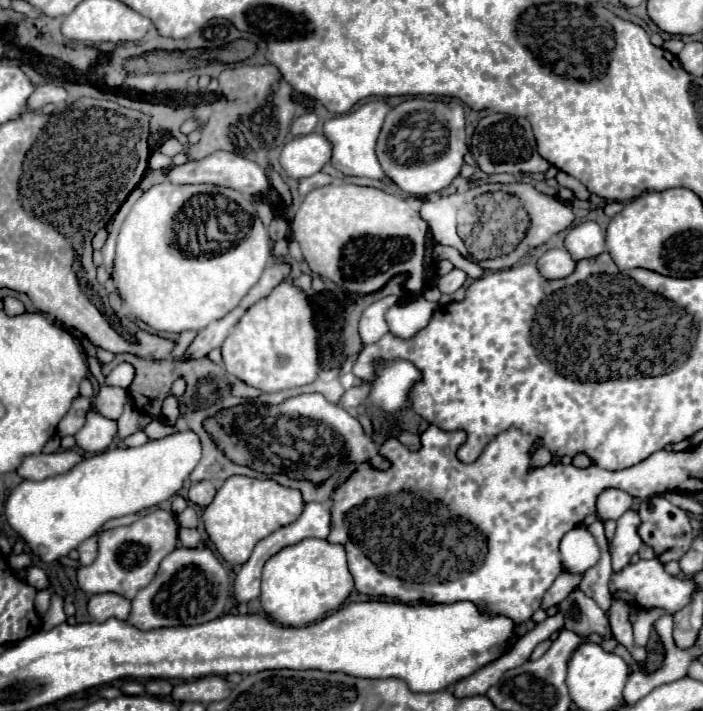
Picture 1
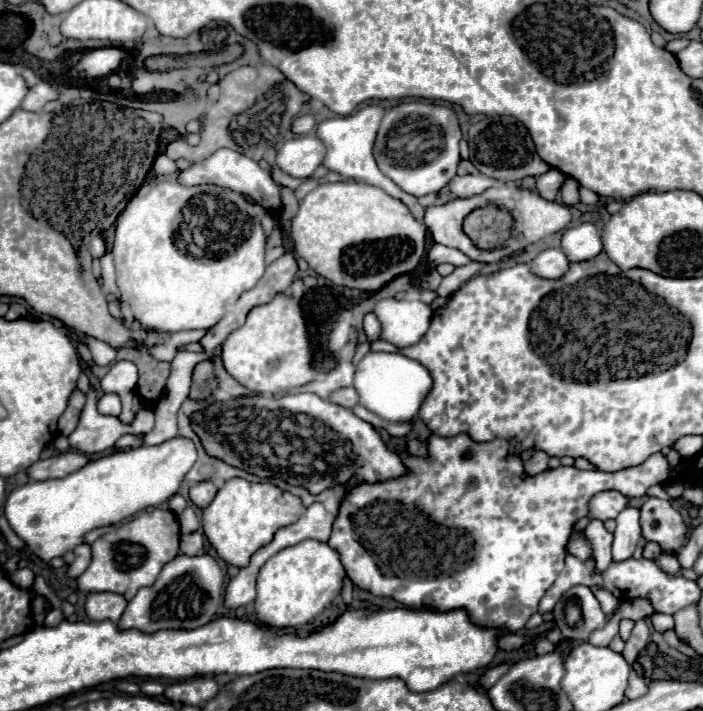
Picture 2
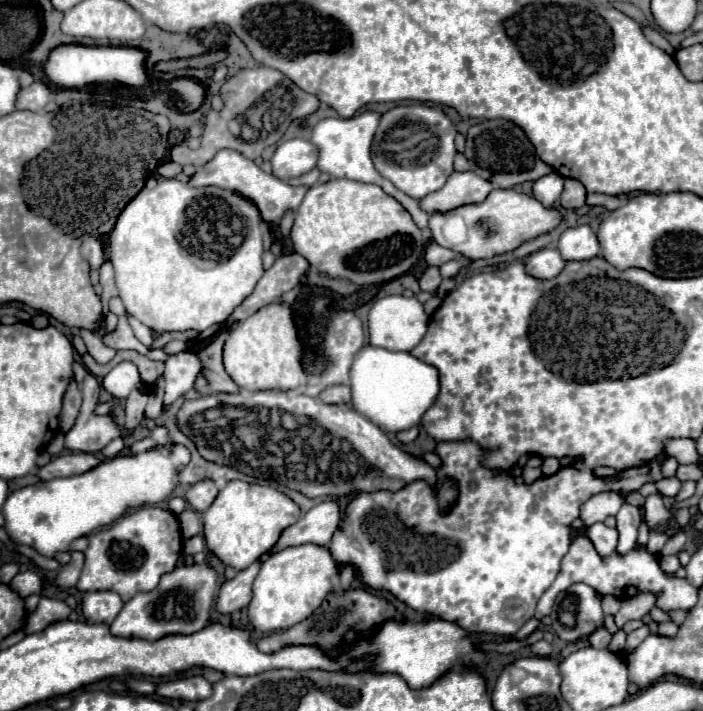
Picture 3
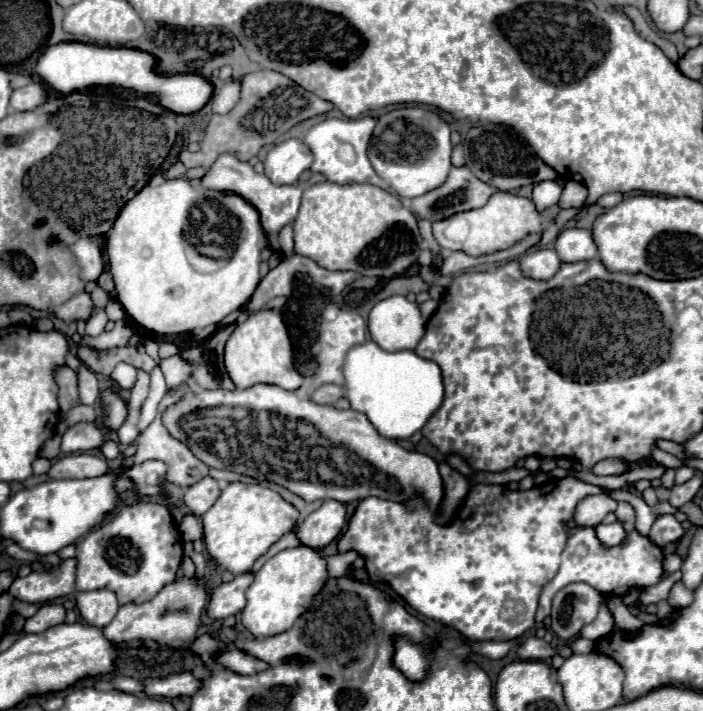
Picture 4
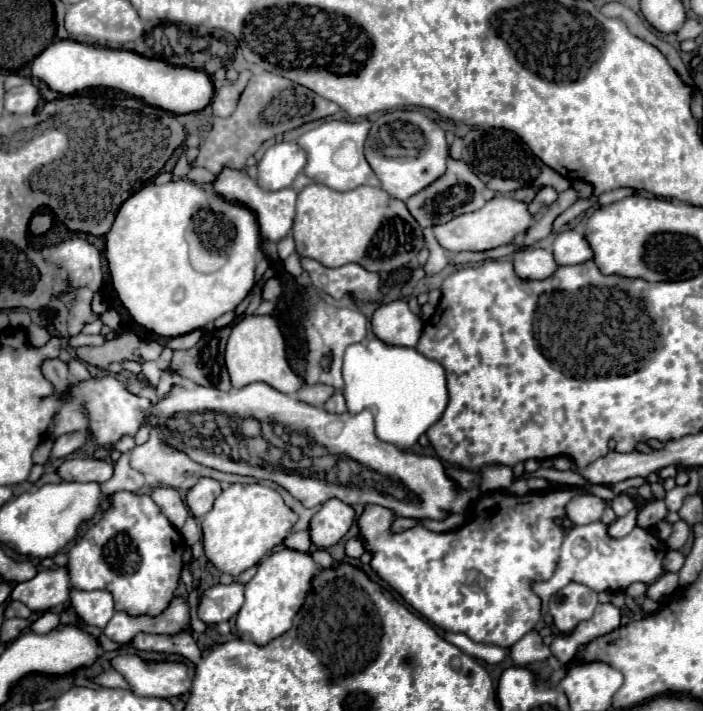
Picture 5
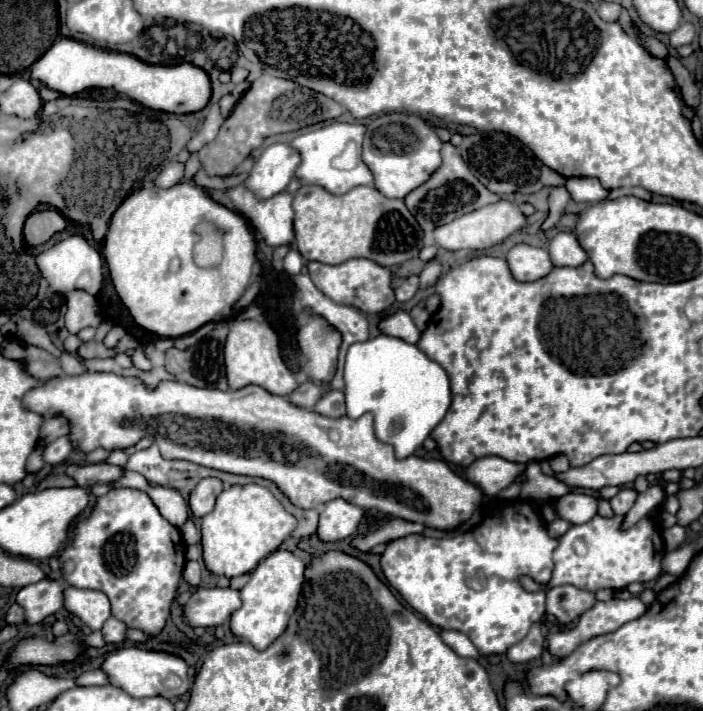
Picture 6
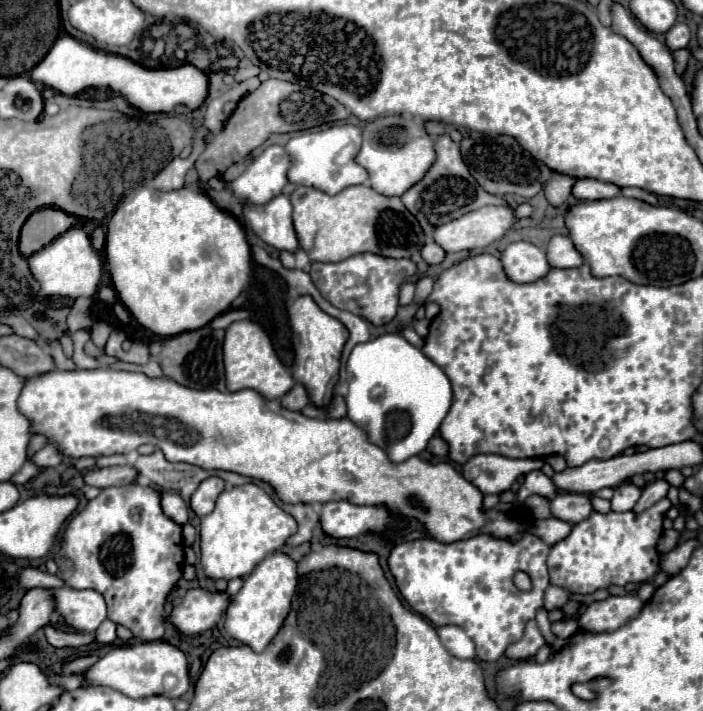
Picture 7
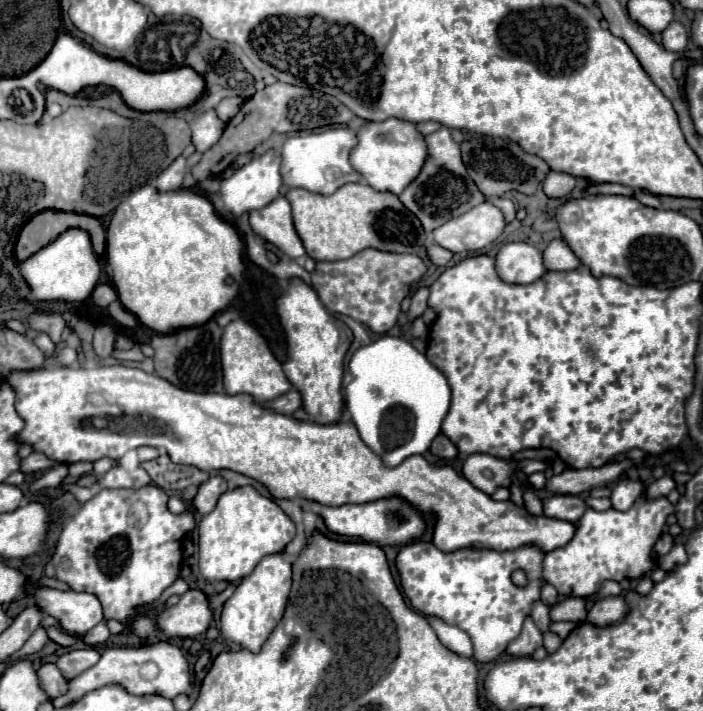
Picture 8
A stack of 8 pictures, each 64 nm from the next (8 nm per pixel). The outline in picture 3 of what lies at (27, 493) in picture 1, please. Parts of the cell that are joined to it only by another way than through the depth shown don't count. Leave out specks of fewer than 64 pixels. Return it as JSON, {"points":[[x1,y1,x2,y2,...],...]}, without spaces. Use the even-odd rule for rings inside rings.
{"points":[[174,446,166,452,140,452,136,456,116,456,104,460,98,468,70,478,54,478,12,492,2,508,4,530,16,542,34,548,42,556,52,558,56,552,90,532,118,520,128,508,156,504,166,500,176,486,178,472,190,462,190,452,184,446]]}

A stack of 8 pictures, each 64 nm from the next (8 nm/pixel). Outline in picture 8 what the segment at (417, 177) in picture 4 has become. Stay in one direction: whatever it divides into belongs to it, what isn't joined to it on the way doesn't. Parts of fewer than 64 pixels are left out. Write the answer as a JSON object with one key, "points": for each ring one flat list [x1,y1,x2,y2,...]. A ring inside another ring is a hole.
{"points":[[388,118,384,122,366,122,356,130,358,144,350,152,350,164,360,172,362,180,374,190,386,190,400,194,420,172,428,156,424,136,412,122]]}

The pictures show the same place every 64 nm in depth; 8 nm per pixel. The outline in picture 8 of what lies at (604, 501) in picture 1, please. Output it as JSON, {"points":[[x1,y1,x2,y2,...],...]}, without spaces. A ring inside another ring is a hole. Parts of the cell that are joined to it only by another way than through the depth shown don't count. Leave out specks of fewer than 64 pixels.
{"points":[[554,494,542,500,542,508,544,508,544,516,548,518,578,522,586,510,586,504,580,496,568,496,568,494,556,496]]}

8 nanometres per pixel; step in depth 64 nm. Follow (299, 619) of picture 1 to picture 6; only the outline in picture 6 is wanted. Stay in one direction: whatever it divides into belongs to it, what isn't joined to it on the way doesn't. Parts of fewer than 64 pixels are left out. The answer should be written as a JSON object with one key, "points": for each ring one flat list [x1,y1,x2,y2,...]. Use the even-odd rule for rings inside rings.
{"points":[[276,550,264,558,250,574,250,580,240,590,242,606,230,616,230,630,234,636,244,638,256,650,268,648,288,626,292,612,296,610,298,594,304,582,304,562,292,552]]}

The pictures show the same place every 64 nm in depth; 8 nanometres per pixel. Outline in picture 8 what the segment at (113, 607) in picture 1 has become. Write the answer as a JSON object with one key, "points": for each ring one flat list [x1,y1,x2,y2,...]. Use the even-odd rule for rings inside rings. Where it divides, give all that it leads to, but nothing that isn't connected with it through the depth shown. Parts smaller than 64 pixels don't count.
{"points":[[44,586,36,592,36,596,30,598,30,602,44,614,56,618,62,630,70,632,72,636,84,636,104,620,98,598,88,592,60,592]]}

